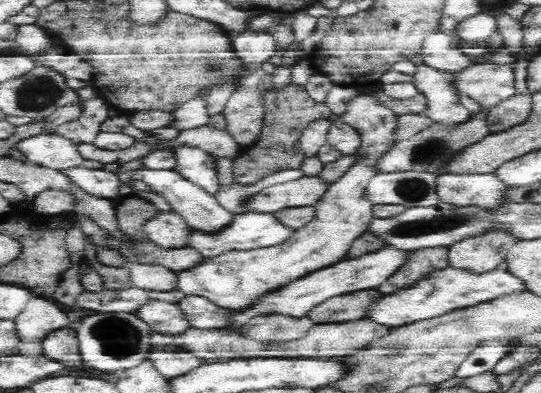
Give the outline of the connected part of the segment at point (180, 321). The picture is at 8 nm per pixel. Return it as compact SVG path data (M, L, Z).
M154 301L138 308L137 316L158 333L177 335L192 328L179 304Z

